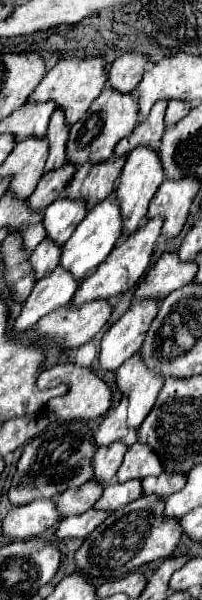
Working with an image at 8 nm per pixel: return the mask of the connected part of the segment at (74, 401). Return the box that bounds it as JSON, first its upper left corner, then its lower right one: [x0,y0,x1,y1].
[38,363,112,419]

